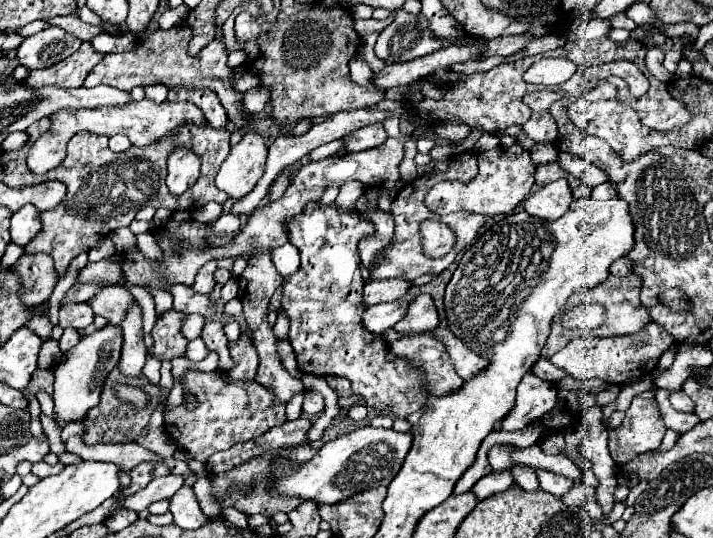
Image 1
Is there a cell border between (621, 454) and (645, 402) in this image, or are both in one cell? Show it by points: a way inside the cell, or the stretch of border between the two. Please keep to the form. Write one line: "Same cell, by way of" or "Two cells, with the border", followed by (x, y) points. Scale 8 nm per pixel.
Same cell, by way of (634, 441)

